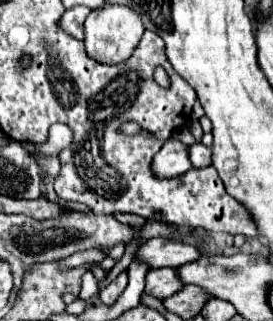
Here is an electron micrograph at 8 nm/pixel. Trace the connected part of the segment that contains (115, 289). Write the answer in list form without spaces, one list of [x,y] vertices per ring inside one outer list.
[[[122,271],[112,283],[108,283],[108,285],[100,291],[102,303],[104,303],[104,305],[114,305],[114,301],[116,301],[116,299],[122,295],[122,291],[126,289],[126,281],[128,281],[126,271]]]

